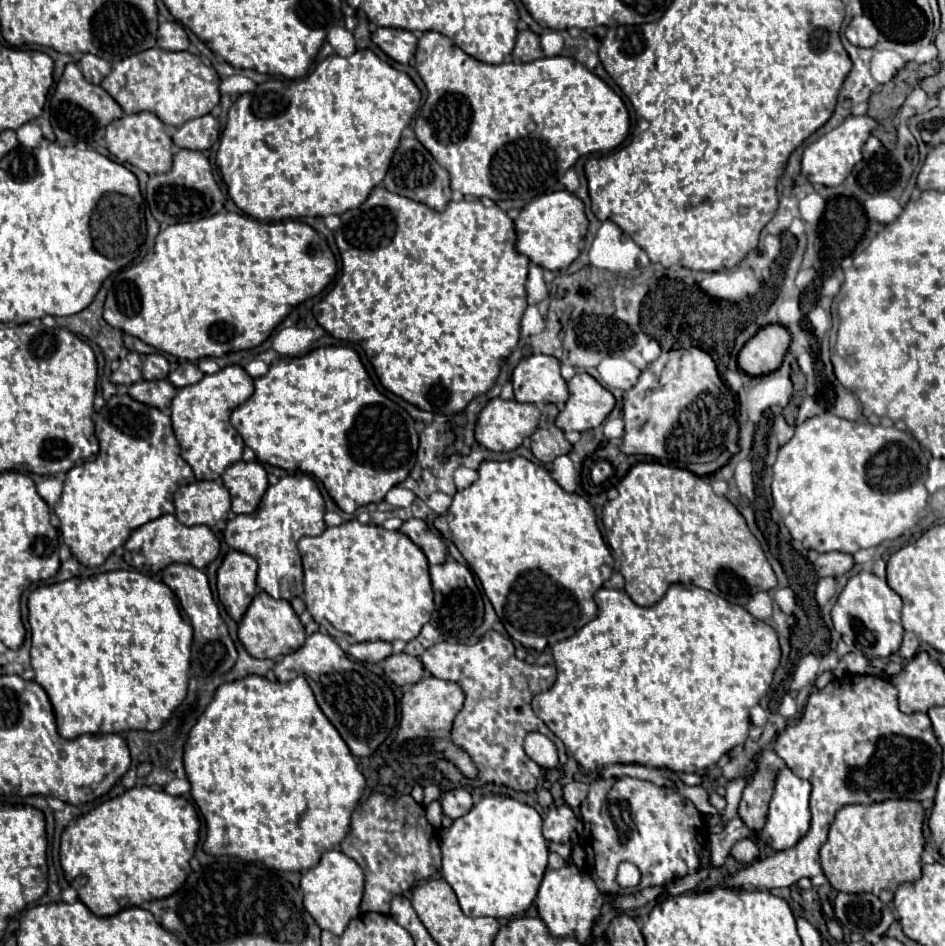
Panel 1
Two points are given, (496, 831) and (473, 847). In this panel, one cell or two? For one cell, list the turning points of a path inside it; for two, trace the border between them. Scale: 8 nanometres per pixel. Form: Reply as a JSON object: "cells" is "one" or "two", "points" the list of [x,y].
{"cells":"one","points":[[474,847]]}

